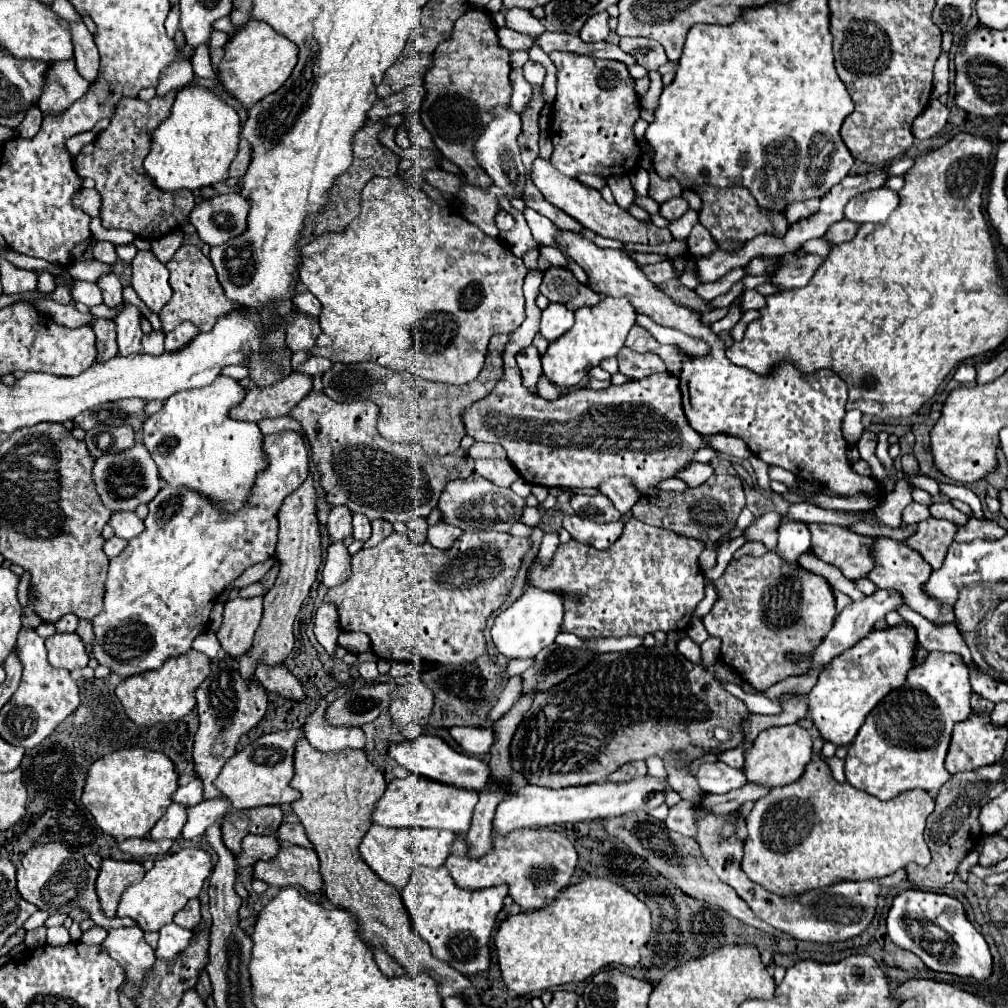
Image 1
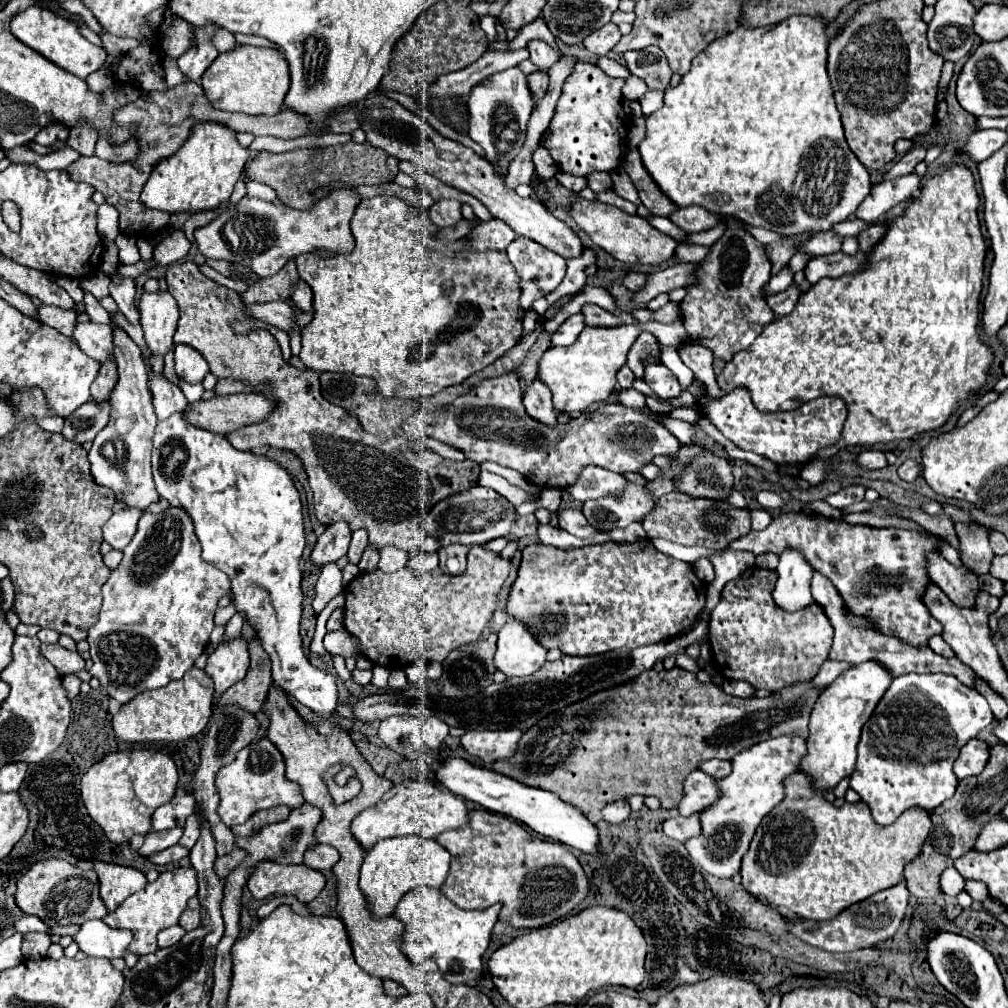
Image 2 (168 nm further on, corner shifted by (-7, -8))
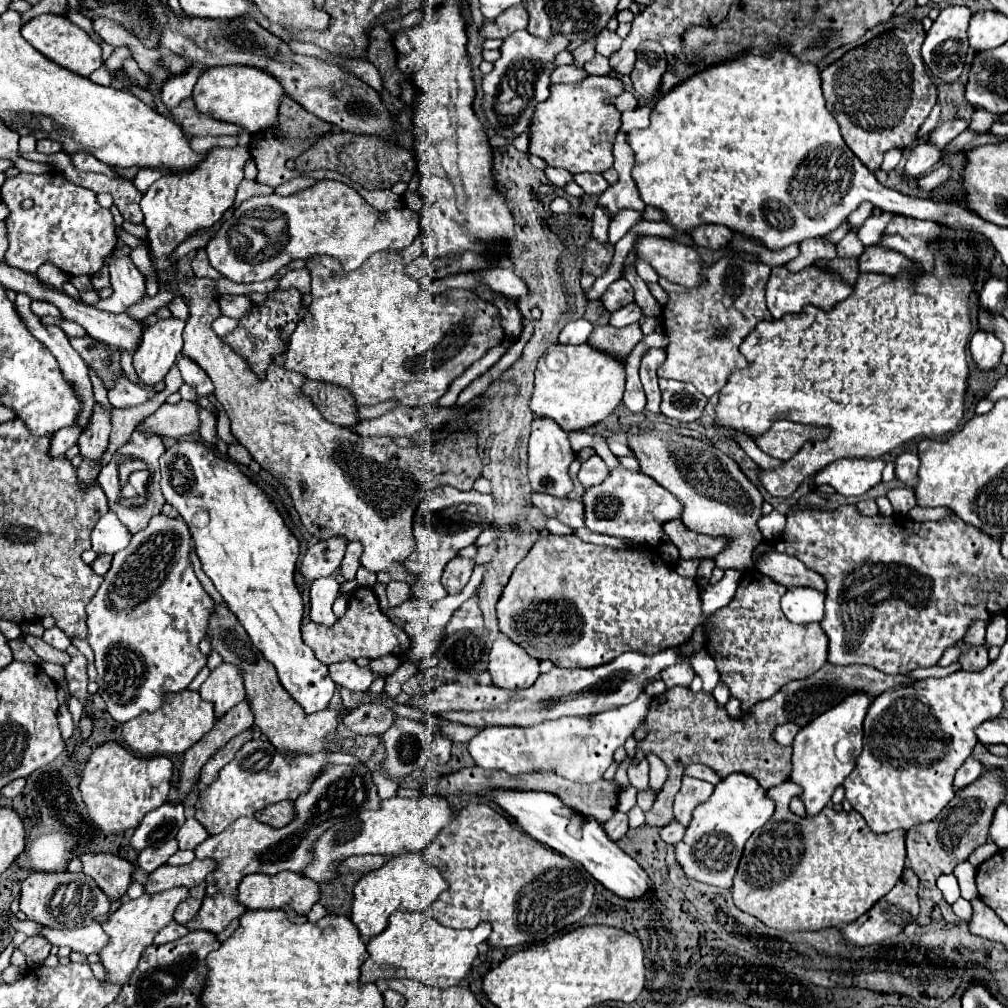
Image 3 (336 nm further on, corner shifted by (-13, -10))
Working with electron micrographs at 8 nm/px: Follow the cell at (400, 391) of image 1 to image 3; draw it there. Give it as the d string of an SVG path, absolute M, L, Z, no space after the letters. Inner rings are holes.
M309 381L305 383L305 393L311 395L313 403L321 407L325 419L335 425L353 427L361 419L357 417L359 405L353 399L353 393L347 387L325 383L325 381Z

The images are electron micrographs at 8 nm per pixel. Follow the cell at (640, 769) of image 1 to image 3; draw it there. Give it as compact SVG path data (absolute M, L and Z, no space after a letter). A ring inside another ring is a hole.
M615 811L613 817L611 817L603 827L605 827L607 835L609 835L613 841L619 841L619 839L629 831L629 819L627 819L625 813Z

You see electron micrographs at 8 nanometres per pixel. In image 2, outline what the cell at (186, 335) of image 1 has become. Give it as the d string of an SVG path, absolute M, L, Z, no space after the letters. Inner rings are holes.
M187 345L175 347L175 371L187 383L201 383L203 377L209 373L207 361Z

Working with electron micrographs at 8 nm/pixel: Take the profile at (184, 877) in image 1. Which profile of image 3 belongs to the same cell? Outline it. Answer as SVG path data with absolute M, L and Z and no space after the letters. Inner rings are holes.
M173 887L173 889L161 891L161 893L153 893L153 895L145 893L137 899L125 899L121 903L121 907L109 915L109 919L103 923L103 929L111 937L111 947L105 947L105 951L99 953L103 967L109 971L109 977L105 981L123 985L125 979L129 979L129 975L137 967L141 953L149 945L153 945L153 937L173 921L173 913L175 913L177 905L181 901L185 901L187 897L189 897L187 887Z

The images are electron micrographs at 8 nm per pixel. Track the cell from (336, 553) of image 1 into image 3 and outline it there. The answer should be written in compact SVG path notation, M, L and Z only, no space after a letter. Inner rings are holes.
M331 575L321 577L321 579L311 583L311 613L309 613L309 617L315 623L333 627L337 617L333 615L331 605L337 597L337 591L339 591L339 583Z

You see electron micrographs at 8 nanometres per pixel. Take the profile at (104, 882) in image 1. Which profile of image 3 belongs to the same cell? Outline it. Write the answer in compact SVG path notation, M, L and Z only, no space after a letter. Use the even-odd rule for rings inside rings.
M85 853L81 855L81 861L83 861L83 873L93 877L95 883L111 901L123 899L127 895L135 871L135 867L129 861L109 853L97 853L97 855Z

